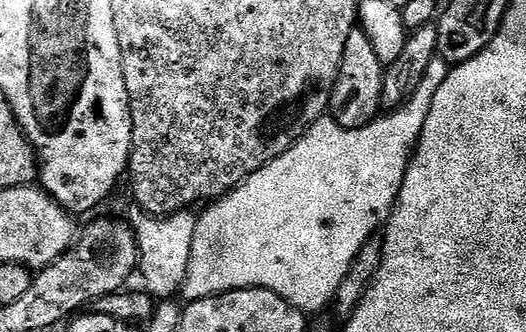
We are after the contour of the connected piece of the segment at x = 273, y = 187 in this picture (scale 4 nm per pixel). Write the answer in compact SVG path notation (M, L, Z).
M439 56L435 57L428 66L427 73L424 74L424 79L420 82L416 94L407 104L379 115L377 120L365 124L363 128L345 128L332 118L317 120L287 152L280 154L271 164L266 164L258 172L252 173L243 184L229 189L221 200L211 203L205 209L207 212L203 216L197 217L198 225L196 234L192 238L192 254L188 262L188 274L186 281L182 284L181 295L186 296L187 301L191 301L203 300L209 296L217 296L220 292L231 292L237 288L267 288L280 294L280 298L287 300L292 307L300 309L303 314L318 314L329 309L336 290L340 290L340 282L344 282L344 274L348 274L348 266L352 266L356 254L360 254L360 248L376 235L393 214L394 205L398 202L398 195L410 165L410 157L414 149L418 147L418 139L424 130L424 118L428 118L428 110L432 110L432 98L436 98L436 90L440 90L440 85L447 78L450 70L451 65L445 59Z

